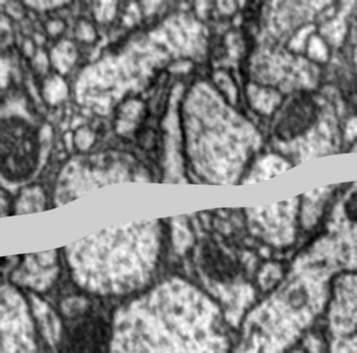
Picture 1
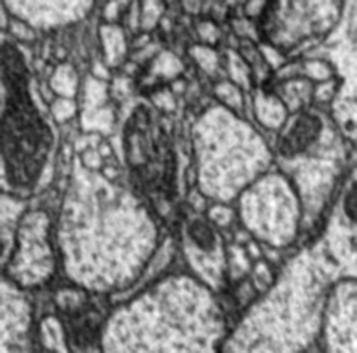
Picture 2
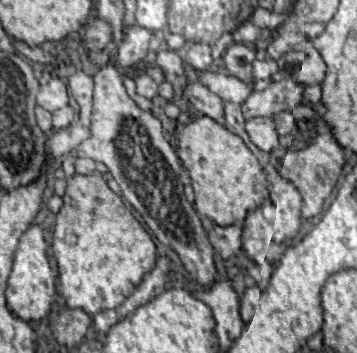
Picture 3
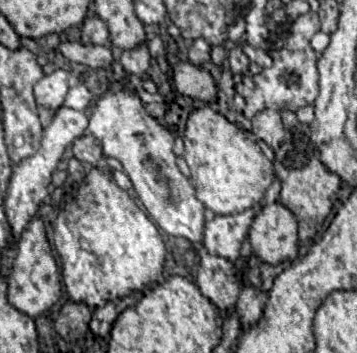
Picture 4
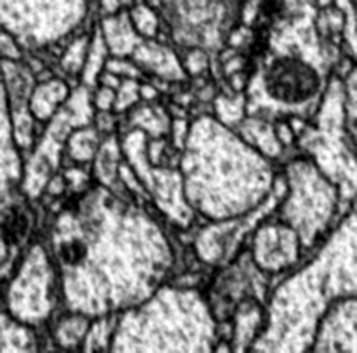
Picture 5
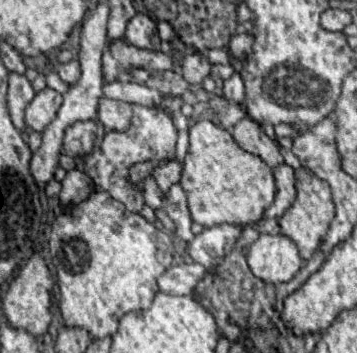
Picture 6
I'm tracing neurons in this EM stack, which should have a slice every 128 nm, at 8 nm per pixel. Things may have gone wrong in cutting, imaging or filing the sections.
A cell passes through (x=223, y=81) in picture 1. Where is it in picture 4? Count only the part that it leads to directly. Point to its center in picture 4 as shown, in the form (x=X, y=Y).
(x=190, y=80)

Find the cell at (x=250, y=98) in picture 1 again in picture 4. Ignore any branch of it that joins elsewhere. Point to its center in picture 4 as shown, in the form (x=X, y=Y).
(x=267, y=125)

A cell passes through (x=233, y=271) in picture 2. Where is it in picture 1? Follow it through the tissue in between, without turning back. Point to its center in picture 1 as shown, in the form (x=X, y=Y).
(x=248, y=258)

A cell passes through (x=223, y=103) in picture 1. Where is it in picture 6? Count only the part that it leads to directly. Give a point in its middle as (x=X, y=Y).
(x=224, y=185)

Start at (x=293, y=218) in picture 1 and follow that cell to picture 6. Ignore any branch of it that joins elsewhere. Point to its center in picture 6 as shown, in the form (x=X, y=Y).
(x=273, y=257)

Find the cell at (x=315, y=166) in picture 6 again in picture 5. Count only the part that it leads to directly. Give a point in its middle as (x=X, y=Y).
(x=326, y=141)

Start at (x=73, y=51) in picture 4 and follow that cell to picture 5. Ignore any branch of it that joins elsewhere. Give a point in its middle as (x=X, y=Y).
(x=123, y=69)

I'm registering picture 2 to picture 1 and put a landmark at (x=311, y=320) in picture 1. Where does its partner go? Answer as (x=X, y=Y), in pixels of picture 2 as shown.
(x=312, y=322)

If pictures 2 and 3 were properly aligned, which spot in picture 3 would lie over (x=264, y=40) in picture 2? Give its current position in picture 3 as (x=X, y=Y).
(x=257, y=55)

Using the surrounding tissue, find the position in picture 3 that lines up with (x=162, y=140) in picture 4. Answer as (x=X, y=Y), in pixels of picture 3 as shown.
(x=159, y=154)

